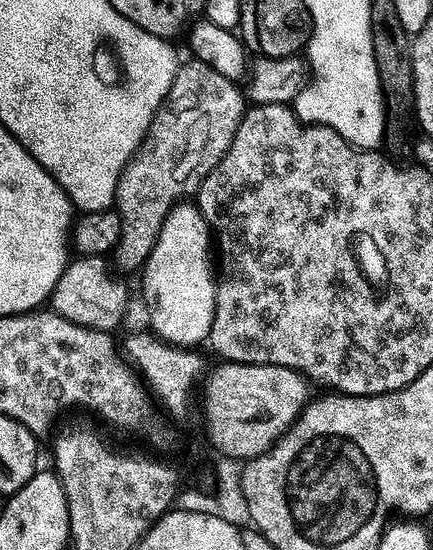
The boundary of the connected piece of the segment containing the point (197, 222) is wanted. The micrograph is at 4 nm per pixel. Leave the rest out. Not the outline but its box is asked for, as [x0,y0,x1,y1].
[140,214,218,346]

